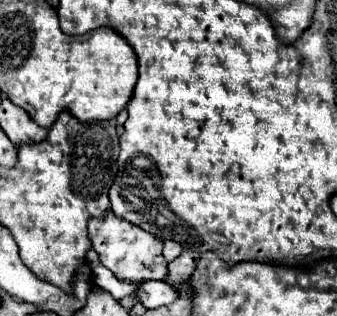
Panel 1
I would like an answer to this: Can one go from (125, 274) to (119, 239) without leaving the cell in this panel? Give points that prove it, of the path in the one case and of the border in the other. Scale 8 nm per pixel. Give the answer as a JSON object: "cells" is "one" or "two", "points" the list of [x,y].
{"cells":"one","points":[[130,256]]}

